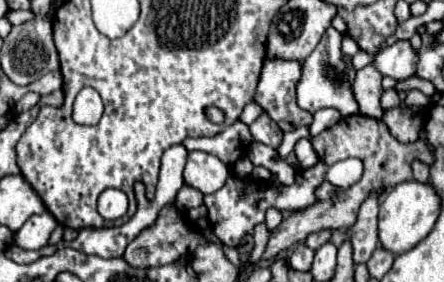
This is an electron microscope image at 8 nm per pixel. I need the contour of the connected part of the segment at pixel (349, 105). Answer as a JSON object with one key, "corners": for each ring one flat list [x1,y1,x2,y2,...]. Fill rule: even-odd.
{"corners":[[329,28,325,32,323,40,317,44,317,48,303,62,303,76,301,76,299,88,297,88,297,104,311,114,321,108,335,108,341,112,343,118,351,116,351,114,359,114,359,104,353,96,353,84,349,82,349,76,347,76,349,66,341,52,341,40,343,40,343,36,335,28],[327,68,335,70,335,78,331,78,327,74]]}

